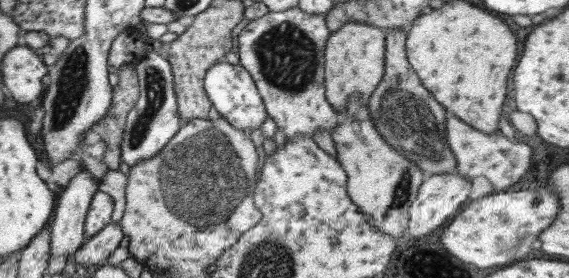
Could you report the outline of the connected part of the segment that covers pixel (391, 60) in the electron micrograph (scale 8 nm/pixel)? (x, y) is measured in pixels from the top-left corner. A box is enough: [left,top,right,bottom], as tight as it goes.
[367,27,456,177]

